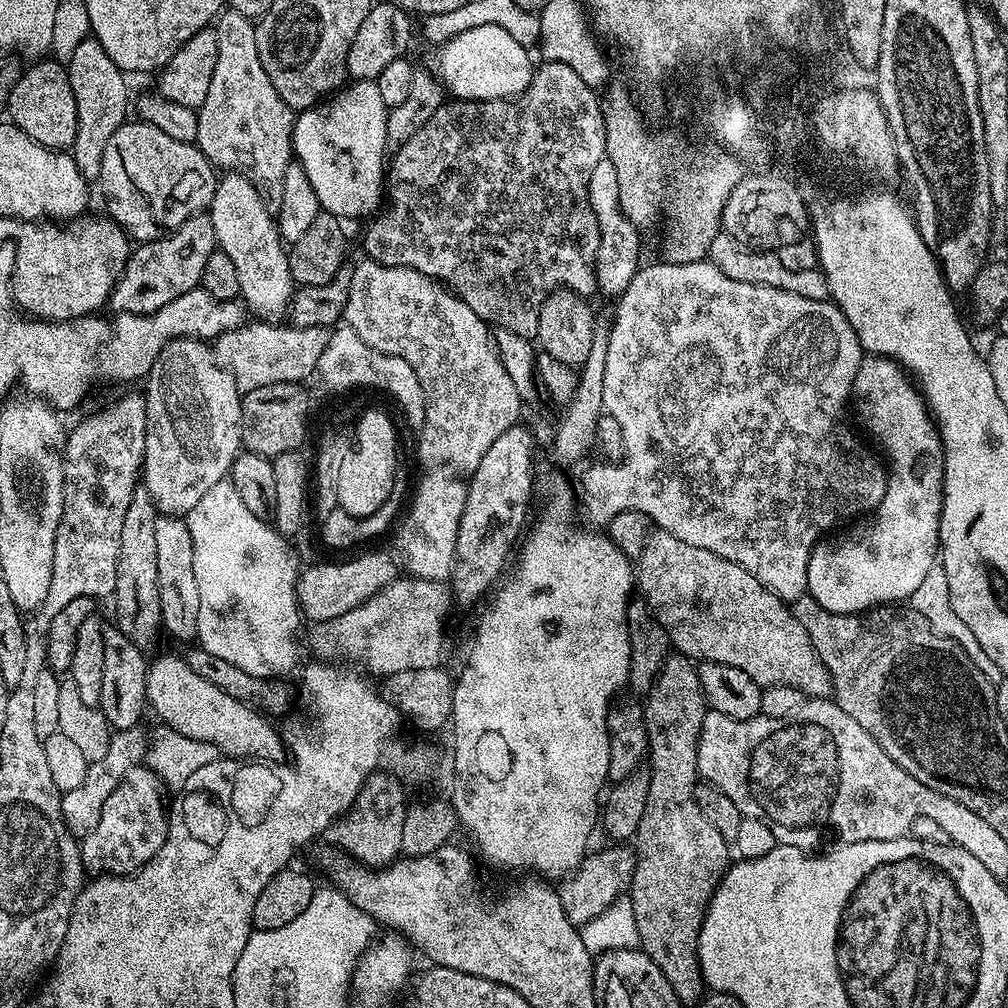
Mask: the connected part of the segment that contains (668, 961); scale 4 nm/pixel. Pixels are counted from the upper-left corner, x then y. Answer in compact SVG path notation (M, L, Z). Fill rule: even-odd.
M679 654L669 655L660 672L656 675L654 686L643 701L644 725L648 735L647 763L652 763L648 777L646 810L642 810L642 822L634 837L636 865L630 885L630 899L634 906L634 923L638 926L640 951L644 952L666 974L666 982L674 986L681 1005L695 1005L705 995L706 985L700 963L696 957L696 947L700 937L700 927L720 879L730 867L730 844L714 830L706 819L706 814L698 810L696 785L698 783L698 738L702 730L706 705L704 691L700 685L697 665L688 657Z

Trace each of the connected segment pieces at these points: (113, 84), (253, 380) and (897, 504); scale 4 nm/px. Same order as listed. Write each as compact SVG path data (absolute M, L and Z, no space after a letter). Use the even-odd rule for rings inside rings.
M95 38L79 42L73 56L66 62L66 67L70 90L74 90L74 102L78 106L78 134L70 151L84 179L92 182L100 175L102 153L106 150L106 142L110 142L110 134L114 134L114 130L118 130L118 126L129 119L129 77L110 59L110 54L102 50Z
M246 322L241 328L235 328L229 332L224 332L221 336L217 336L214 341L214 351L216 353L216 361L225 368L227 372L234 378L234 382L239 386L241 393L249 392L250 390L258 390L258 386L274 386L274 382L294 382L295 384L307 381L307 376L311 377L318 366L318 358L324 355L326 350L326 342L328 341L330 332L326 328L293 328L285 326L285 328L276 322Z
M865 355L852 383L851 399L854 408L856 404L861 426L881 448L888 485L882 502L874 509L872 524L846 533L841 540L832 540L829 544L821 542L810 554L807 595L816 599L818 606L834 614L863 614L877 606L892 606L912 597L930 566L938 563L940 511L944 501L944 447L940 441L940 429L912 377L895 360Z

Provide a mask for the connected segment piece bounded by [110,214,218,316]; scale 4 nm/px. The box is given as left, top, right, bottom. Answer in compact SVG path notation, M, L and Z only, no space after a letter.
M197 214L167 236L136 247L131 249L124 273L112 291L110 308L116 314L129 312L135 316L149 316L152 312L162 310L166 302L174 302L174 298L186 294L186 290L201 287L207 259L218 245L211 215Z

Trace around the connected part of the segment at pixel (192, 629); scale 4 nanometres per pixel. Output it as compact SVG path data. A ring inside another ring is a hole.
M161 515L155 527L155 549L158 550L158 590L161 600L161 622L165 633L176 640L196 640L198 634L198 578L194 578L194 542L183 519Z

